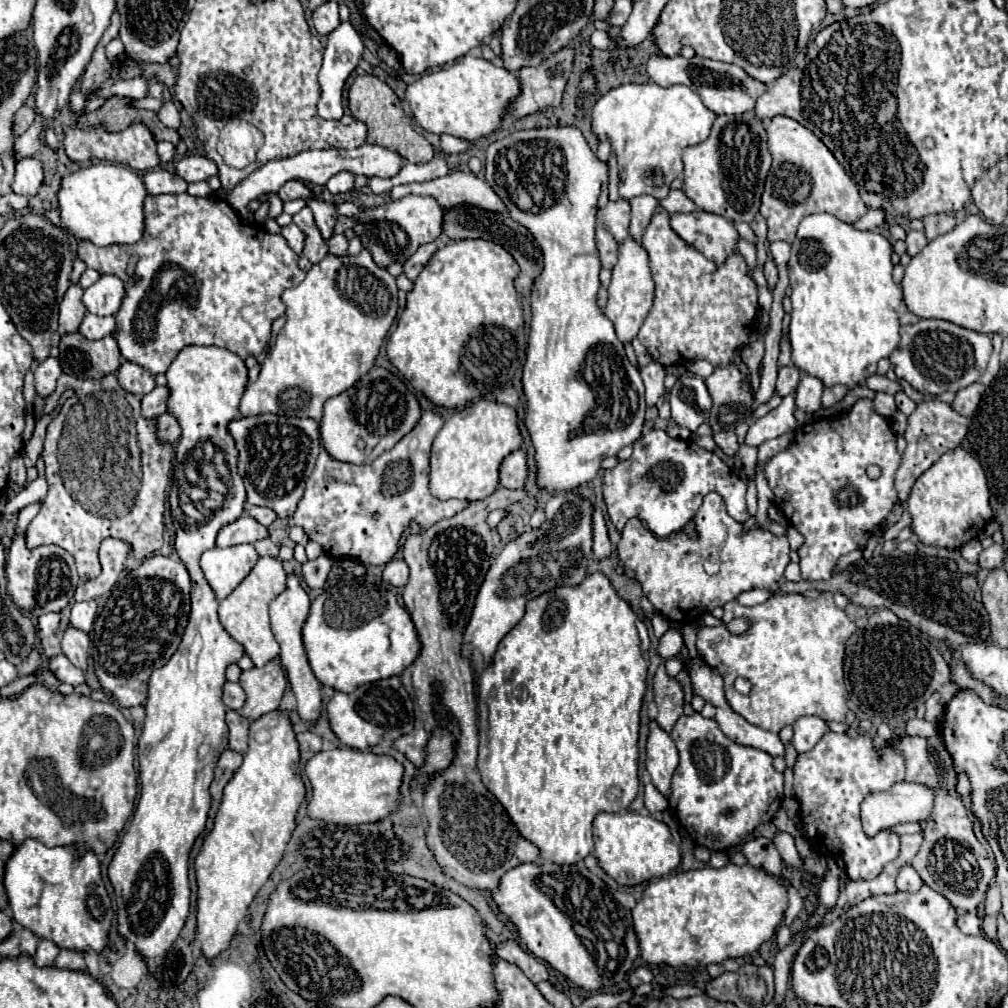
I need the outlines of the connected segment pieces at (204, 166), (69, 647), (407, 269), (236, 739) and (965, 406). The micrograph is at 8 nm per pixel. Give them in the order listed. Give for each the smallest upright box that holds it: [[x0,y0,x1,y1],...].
[[174,156,218,182],[62,626,90,670],[402,242,436,280],[226,710,250,754],[950,382,984,416]]

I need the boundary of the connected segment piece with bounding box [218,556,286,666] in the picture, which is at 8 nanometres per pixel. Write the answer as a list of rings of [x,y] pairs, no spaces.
[[[260,556],[250,574],[236,586],[236,590],[224,598],[218,606],[218,618],[220,624],[226,628],[226,632],[244,646],[246,654],[252,658],[254,666],[264,666],[266,662],[274,660],[280,652],[278,642],[272,638],[270,630],[270,618],[268,618],[268,604],[278,590],[286,586],[286,572],[282,568],[282,562],[272,556]]]

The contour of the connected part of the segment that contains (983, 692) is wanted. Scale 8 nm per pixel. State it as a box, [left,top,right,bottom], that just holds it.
[774,552,996,702]

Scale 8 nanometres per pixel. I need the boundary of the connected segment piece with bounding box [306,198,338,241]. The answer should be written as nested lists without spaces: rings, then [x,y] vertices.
[[[310,198],[310,200],[306,200],[306,204],[310,206],[310,210],[314,214],[314,222],[316,222],[320,234],[324,236],[324,240],[328,241],[332,228],[336,224],[336,218],[338,218],[336,206],[324,198]]]

